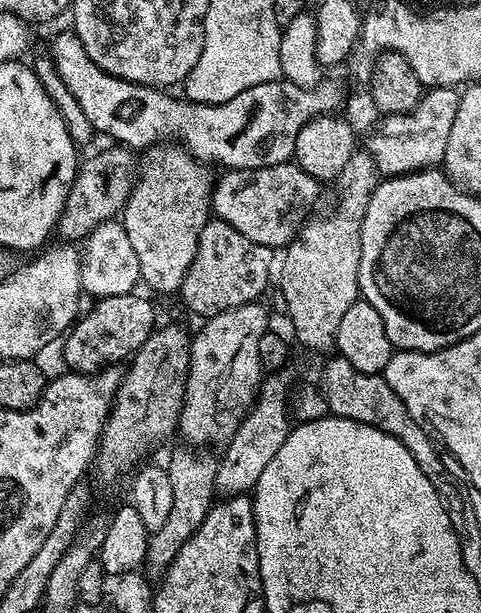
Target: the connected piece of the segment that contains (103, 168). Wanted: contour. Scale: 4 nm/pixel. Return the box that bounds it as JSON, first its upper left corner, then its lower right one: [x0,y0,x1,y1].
[57,145,137,245]

